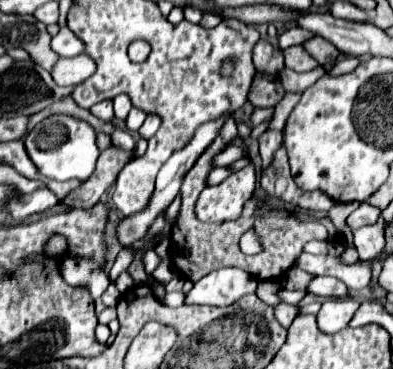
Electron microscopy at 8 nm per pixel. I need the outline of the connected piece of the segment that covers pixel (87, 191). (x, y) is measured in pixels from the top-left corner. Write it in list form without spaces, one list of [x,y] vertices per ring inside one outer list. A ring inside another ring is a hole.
[[[109,146],[99,154],[95,172],[77,188],[77,192],[71,192],[65,198],[65,204],[77,206],[77,208],[93,208],[101,196],[115,184],[117,174],[121,172],[125,162],[131,162],[135,158],[135,150],[123,150],[117,146]]]

